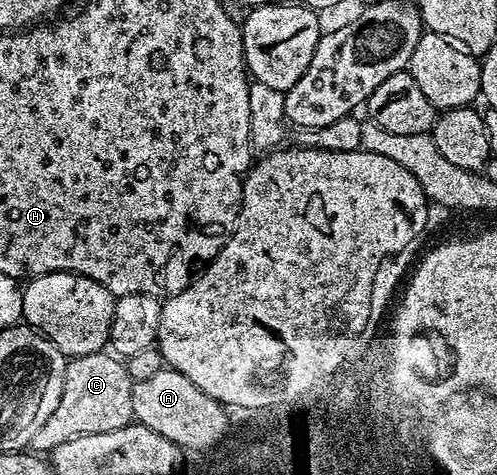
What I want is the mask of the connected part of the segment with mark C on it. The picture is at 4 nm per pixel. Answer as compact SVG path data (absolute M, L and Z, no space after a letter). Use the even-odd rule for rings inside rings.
M105 350L91 355L73 356L66 364L60 405L56 405L52 417L48 417L44 425L40 425L36 437L32 437L30 447L38 453L50 453L61 442L71 441L72 438L123 429L134 419L132 391L133 382L121 358Z

